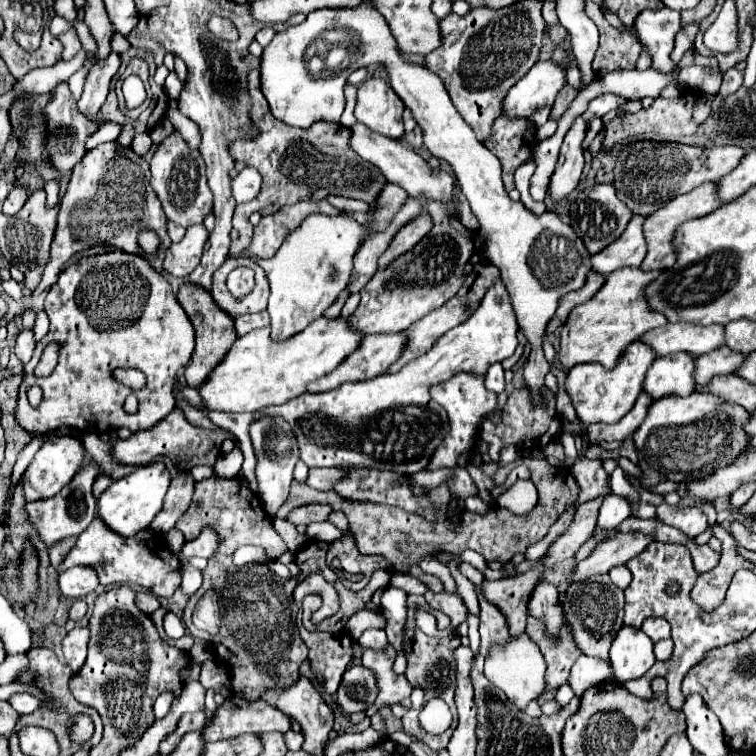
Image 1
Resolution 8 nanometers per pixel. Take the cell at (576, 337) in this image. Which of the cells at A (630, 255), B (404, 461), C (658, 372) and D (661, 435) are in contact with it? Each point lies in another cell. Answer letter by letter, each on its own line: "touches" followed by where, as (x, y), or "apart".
A: touches (622, 267)
B: apart
C: apart
D: apart

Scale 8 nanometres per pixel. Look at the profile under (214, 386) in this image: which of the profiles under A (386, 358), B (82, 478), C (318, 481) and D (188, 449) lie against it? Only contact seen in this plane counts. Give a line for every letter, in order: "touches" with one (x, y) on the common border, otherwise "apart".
A: touches (336, 366)
B: apart
C: apart
D: apart

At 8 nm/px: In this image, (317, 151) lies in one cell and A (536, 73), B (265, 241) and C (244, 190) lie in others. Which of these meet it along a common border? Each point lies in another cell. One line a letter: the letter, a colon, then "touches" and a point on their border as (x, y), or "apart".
A: apart
B: touches (301, 201)
C: touches (260, 184)

